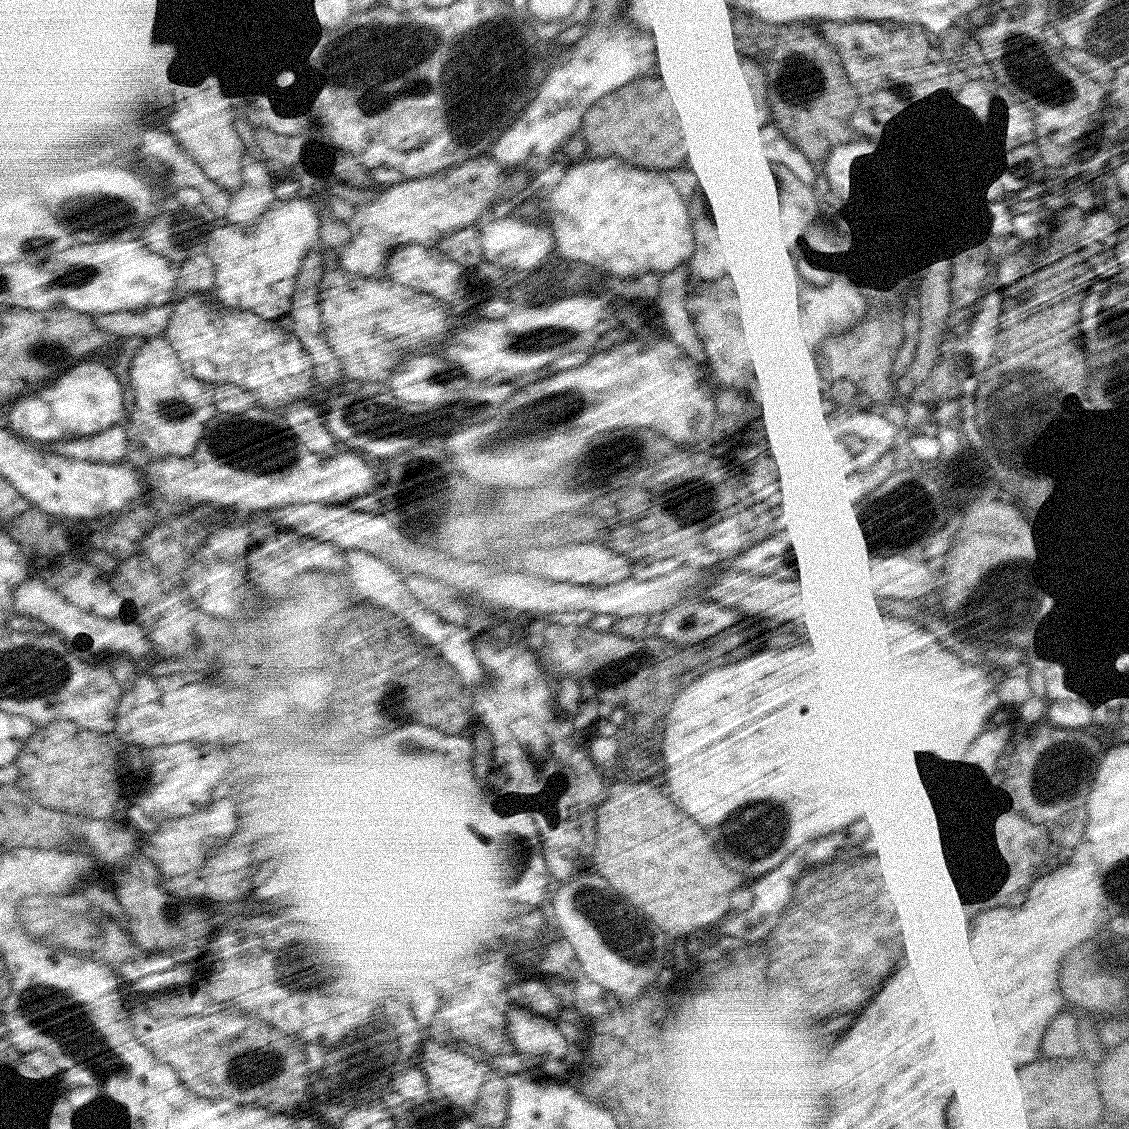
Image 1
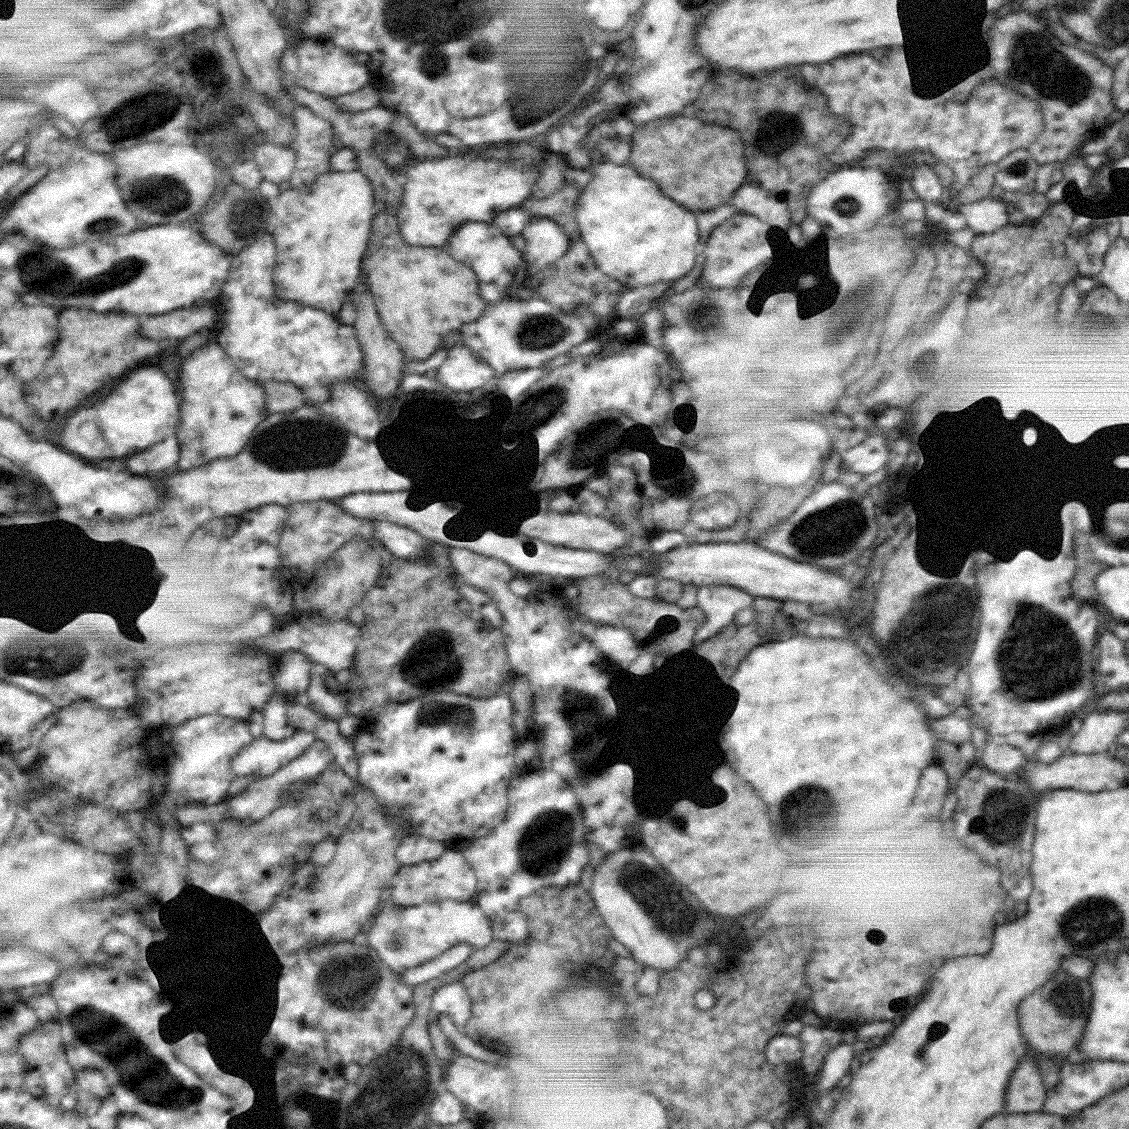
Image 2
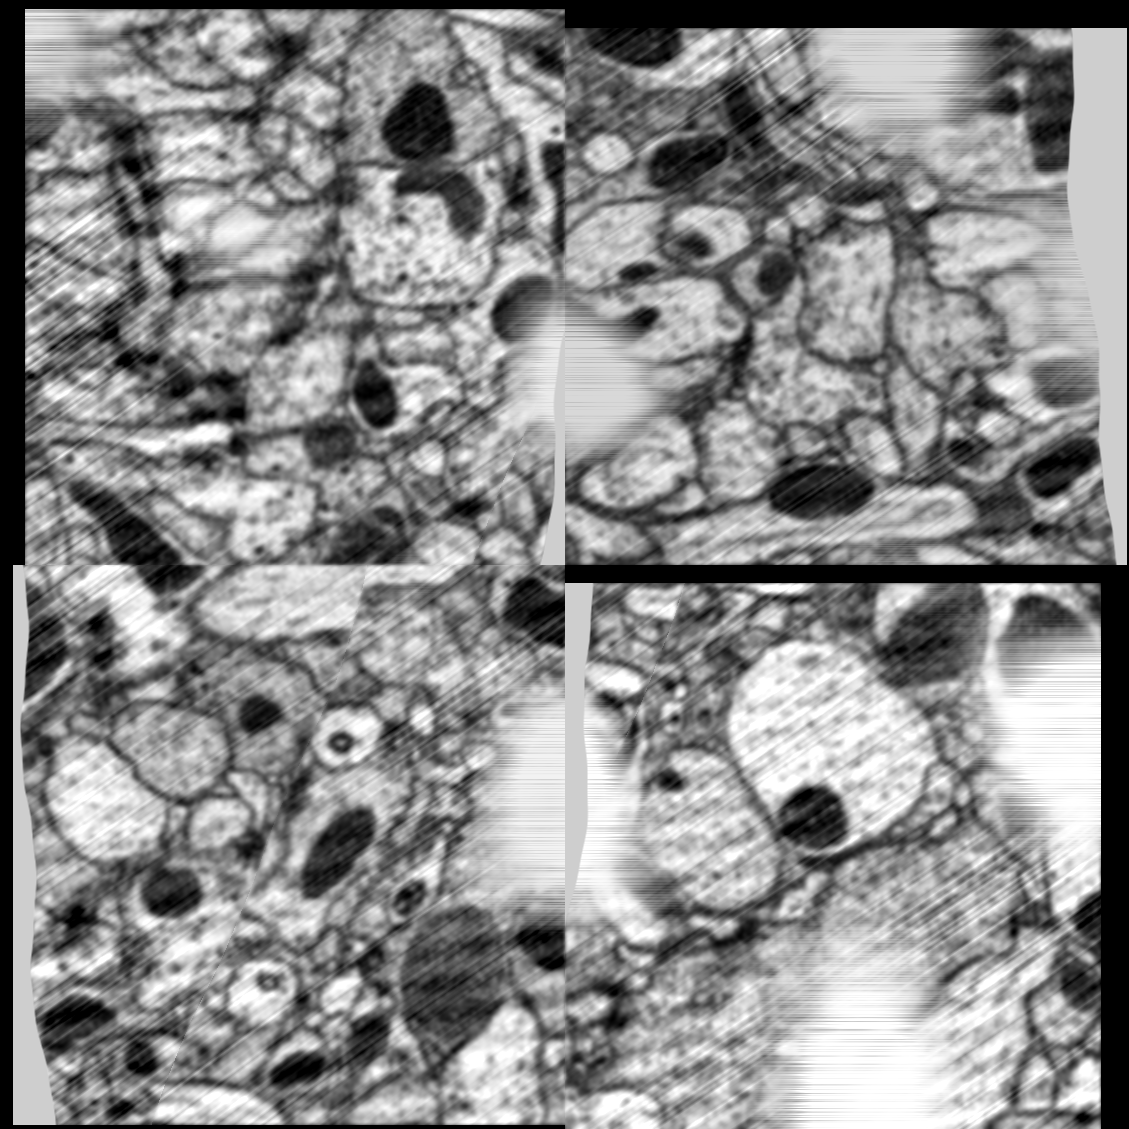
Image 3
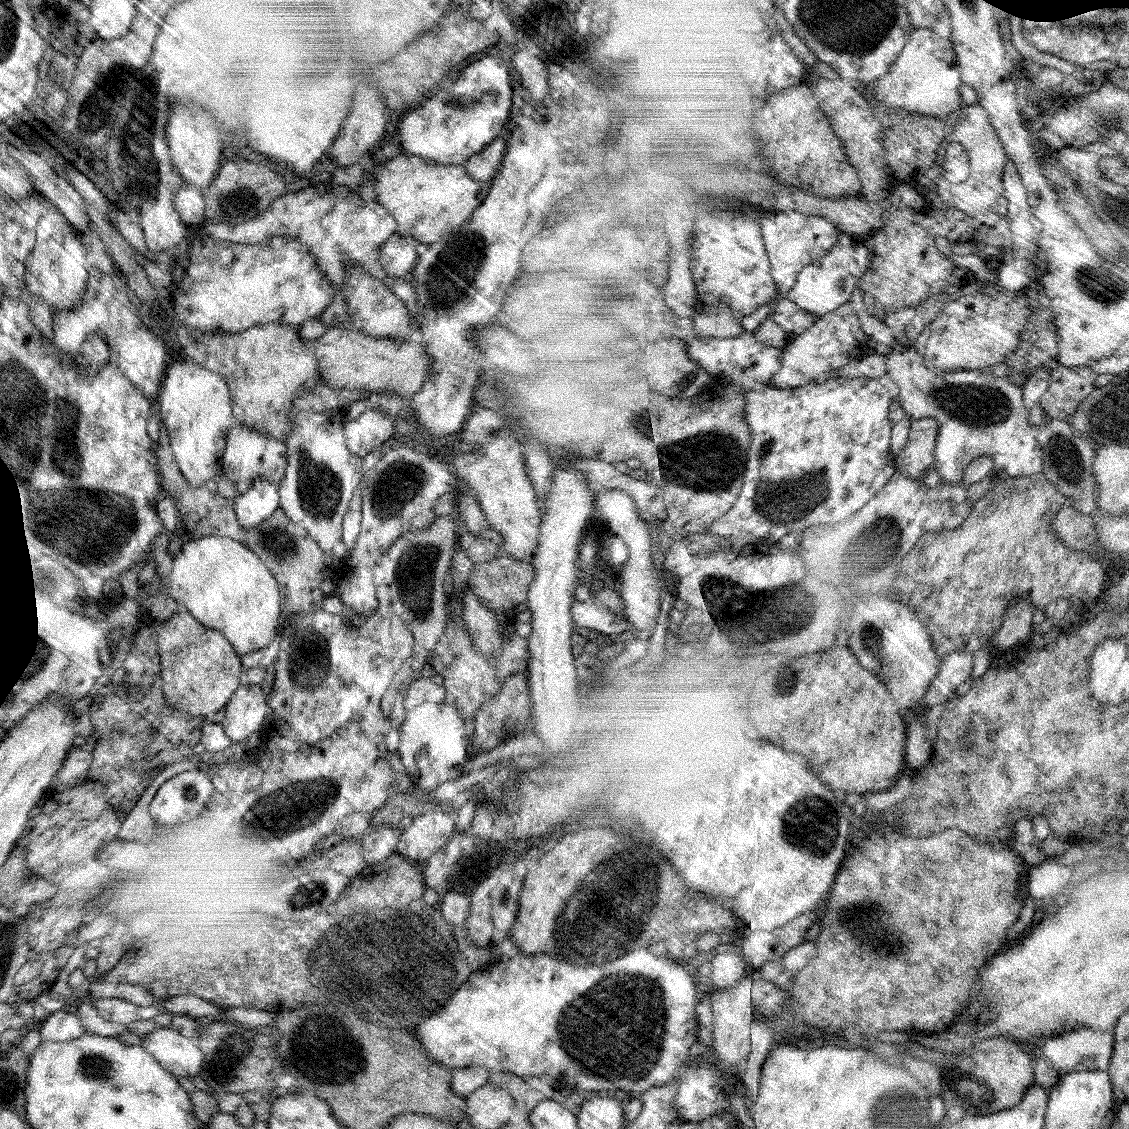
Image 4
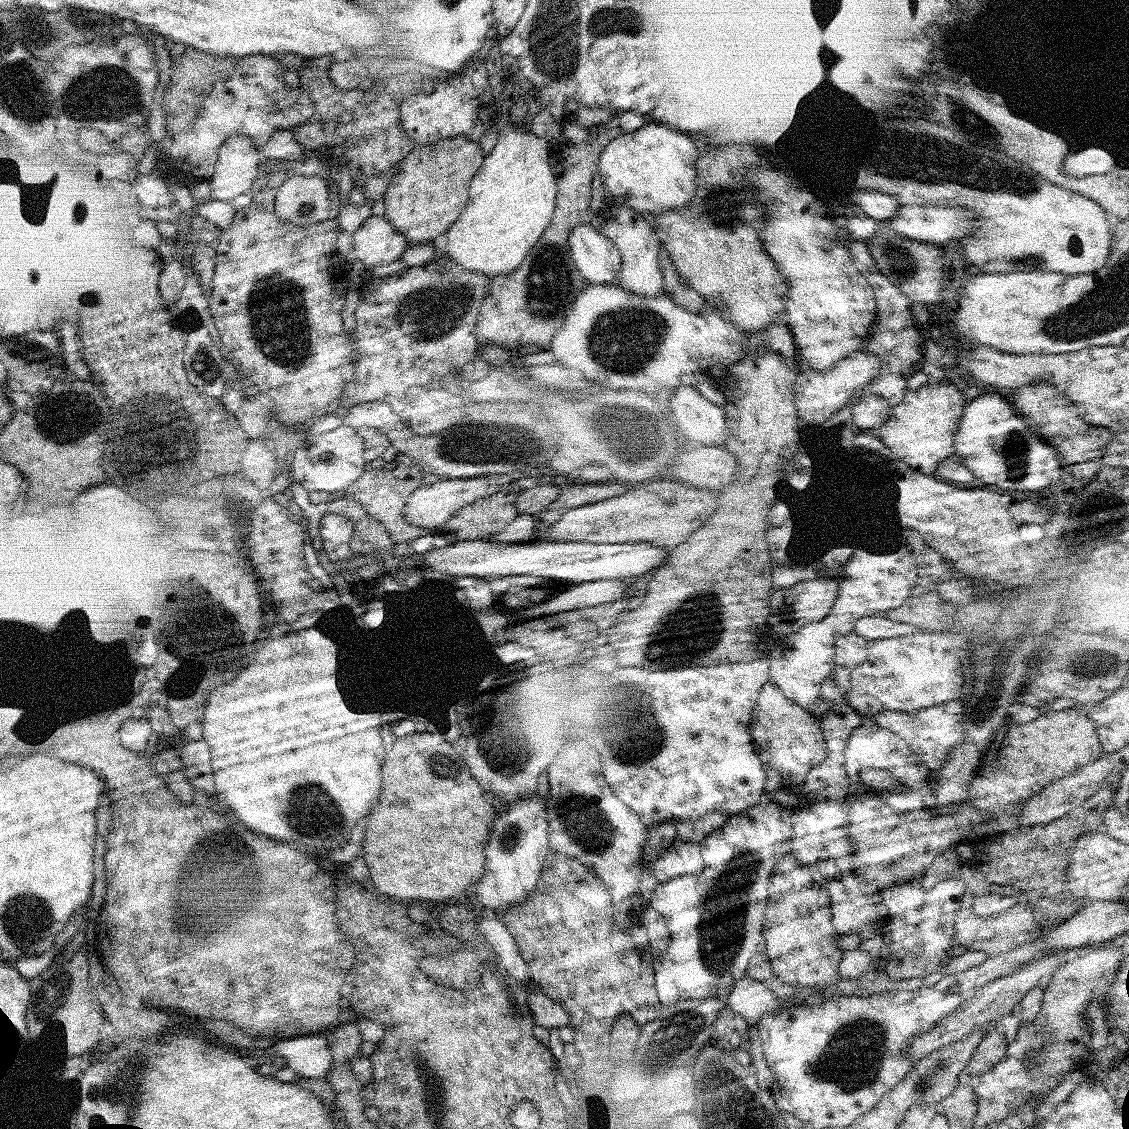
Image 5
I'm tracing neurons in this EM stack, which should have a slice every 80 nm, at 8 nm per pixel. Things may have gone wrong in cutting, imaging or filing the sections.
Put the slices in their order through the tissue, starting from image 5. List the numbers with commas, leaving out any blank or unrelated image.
5, 4, 3, 2, 1

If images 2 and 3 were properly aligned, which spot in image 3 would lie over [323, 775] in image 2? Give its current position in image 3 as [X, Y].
[306, 240]

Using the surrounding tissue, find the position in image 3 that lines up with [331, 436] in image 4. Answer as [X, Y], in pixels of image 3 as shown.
[997, 399]

